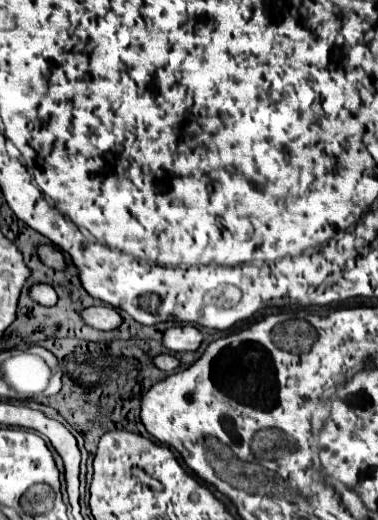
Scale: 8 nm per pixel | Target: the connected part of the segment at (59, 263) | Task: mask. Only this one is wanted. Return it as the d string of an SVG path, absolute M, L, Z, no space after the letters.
M41 246L41 248L39 248L39 256L41 256L43 264L47 264L47 266L53 268L53 270L63 272L63 270L67 268L65 256L63 256L59 250L55 250L53 246Z

